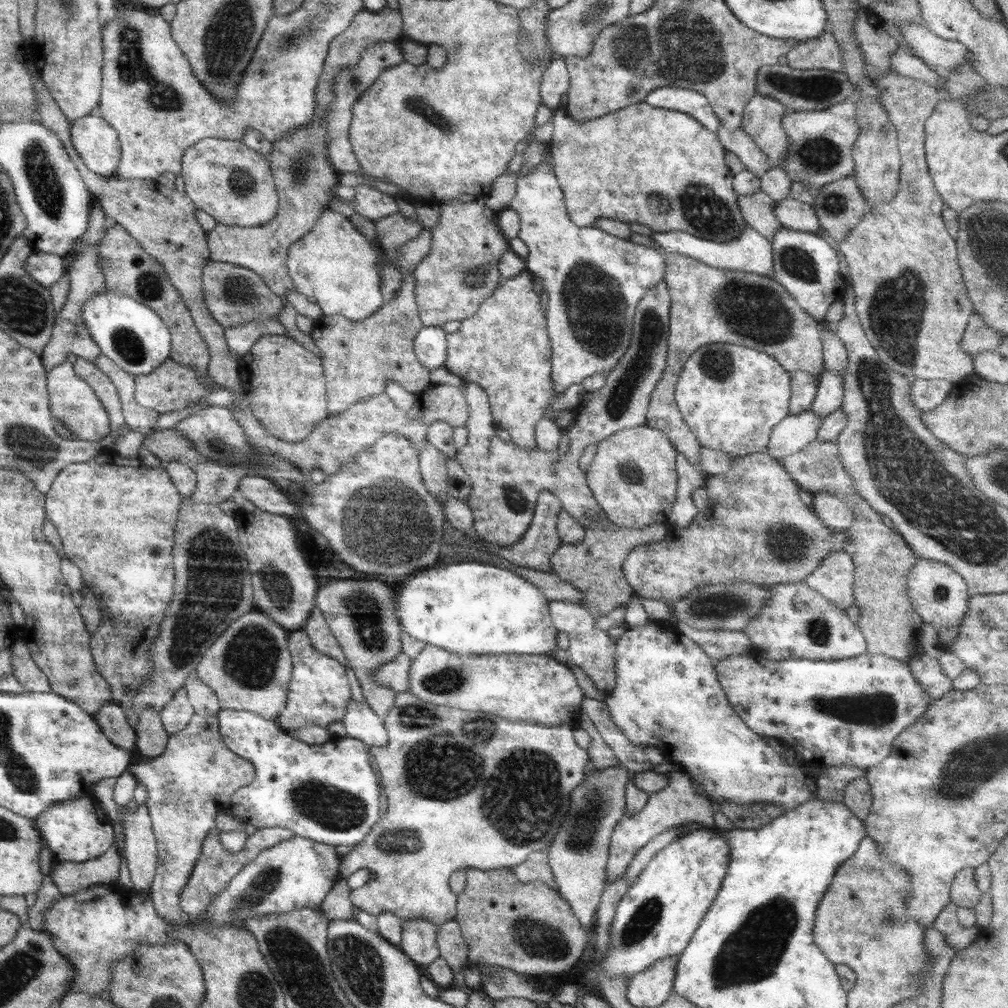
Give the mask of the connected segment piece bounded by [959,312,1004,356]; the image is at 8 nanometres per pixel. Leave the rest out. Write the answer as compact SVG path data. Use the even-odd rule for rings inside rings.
M973 312L959 343L968 354L973 356L983 350L997 349L1003 338L1004 335L990 328L977 312Z

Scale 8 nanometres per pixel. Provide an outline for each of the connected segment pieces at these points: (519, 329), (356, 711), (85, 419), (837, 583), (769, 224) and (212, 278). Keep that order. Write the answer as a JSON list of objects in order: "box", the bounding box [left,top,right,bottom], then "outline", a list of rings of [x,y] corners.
[{"box":[445,270,556,449],"outline":[[[523,270],[514,278],[501,279],[498,288],[479,306],[476,314],[461,321],[460,328],[446,333],[448,345],[445,367],[459,376],[465,383],[474,382],[488,396],[493,423],[509,432],[511,442],[521,449],[538,449],[535,441],[535,426],[546,416],[546,410],[556,395],[551,377],[551,340],[547,331],[547,320],[540,306],[540,295],[534,292],[533,274]]]},{"box":[342,699,388,746],"outline":[[[350,699],[347,704],[345,717],[342,719],[346,729],[346,737],[356,738],[368,746],[386,746],[388,734],[380,718],[368,706]]]},{"box":[45,360,111,442],"outline":[[[64,360],[62,364],[45,371],[45,375],[47,376],[51,416],[53,414],[61,424],[67,426],[75,434],[75,438],[88,442],[96,442],[105,438],[111,431],[108,413],[90,385],[76,376],[73,363]]]},{"box":[803,550,855,611],"outline":[[[833,550],[803,581],[842,611],[855,604],[855,566],[848,550]]]},{"box":[737,191,782,242],"outline":[[[759,191],[756,194],[738,195],[737,203],[747,226],[771,242],[774,233],[782,227],[774,214],[775,200]]]},{"box":[201,260,283,328],"outline":[[[208,260],[201,274],[204,300],[214,320],[222,328],[240,326],[249,320],[276,319],[283,309],[282,297],[277,297],[253,270],[236,266],[228,262]]]}]

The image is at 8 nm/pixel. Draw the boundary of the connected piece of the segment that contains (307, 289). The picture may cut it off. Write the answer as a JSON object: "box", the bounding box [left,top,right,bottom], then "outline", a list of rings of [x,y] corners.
{"box":[287,209,385,321],"outline":[[[326,209],[310,232],[293,242],[287,269],[295,290],[314,298],[327,318],[342,315],[350,321],[372,316],[385,302],[381,293],[380,254],[343,214]]]}

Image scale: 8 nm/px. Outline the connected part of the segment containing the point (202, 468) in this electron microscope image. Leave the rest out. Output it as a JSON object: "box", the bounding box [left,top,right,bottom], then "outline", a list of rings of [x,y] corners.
{"box":[189,460,247,504],"outline":[[[202,460],[193,468],[197,476],[196,490],[189,496],[189,502],[219,504],[232,499],[238,492],[240,479],[247,474],[242,467],[221,465]]]}

